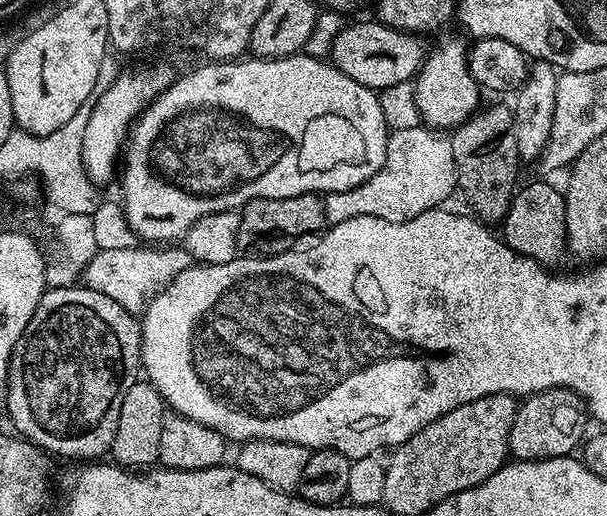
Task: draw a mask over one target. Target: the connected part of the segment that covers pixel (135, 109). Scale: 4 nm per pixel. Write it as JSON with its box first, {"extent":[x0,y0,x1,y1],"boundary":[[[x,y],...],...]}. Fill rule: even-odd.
{"extent":[83,68,174,186],"boundary":[[[160,68],[138,72],[123,71],[114,84],[93,103],[83,142],[83,162],[88,177],[97,186],[105,186],[118,172],[118,163],[134,122],[174,81],[174,76]]]}

